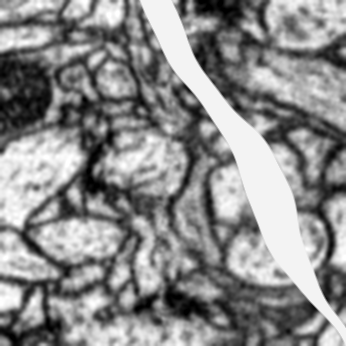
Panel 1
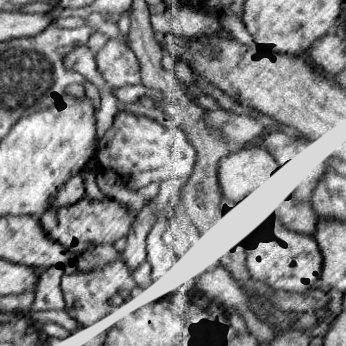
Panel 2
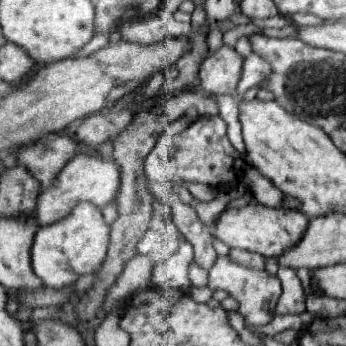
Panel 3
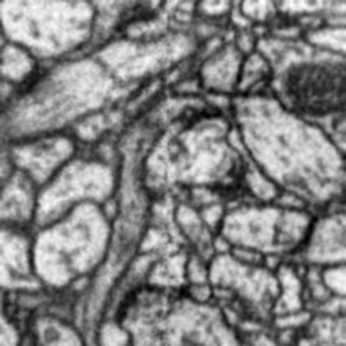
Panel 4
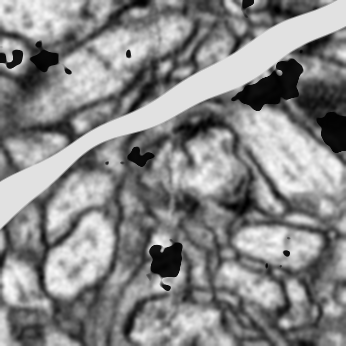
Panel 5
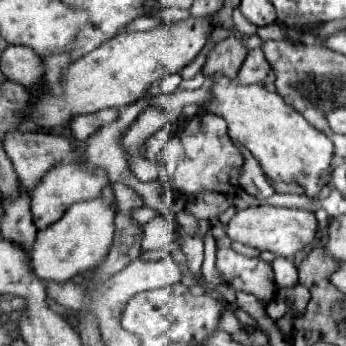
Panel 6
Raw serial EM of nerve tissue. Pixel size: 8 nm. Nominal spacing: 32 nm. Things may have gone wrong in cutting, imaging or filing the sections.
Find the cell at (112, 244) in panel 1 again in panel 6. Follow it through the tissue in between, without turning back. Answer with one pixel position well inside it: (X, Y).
(285, 232)

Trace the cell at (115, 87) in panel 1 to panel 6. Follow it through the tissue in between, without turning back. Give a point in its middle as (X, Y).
(228, 57)

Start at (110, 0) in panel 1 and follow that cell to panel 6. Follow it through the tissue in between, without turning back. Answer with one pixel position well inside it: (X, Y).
(205, 7)

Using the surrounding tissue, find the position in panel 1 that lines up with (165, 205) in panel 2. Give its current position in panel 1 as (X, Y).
(155, 225)

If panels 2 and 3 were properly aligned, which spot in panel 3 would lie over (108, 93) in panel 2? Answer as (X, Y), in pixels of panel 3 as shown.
(230, 102)

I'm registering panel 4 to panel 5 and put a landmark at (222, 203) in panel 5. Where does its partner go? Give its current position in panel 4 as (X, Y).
(214, 190)

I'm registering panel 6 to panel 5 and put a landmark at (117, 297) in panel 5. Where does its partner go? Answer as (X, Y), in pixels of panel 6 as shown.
(110, 285)

